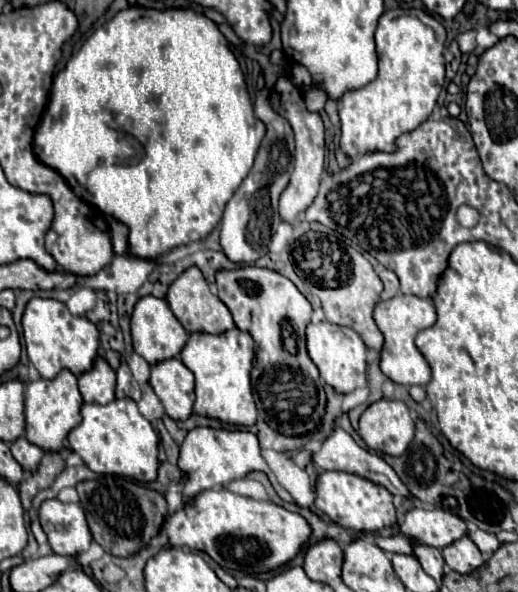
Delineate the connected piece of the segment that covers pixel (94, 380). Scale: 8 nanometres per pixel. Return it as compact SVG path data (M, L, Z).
M98 357L94 369L78 377L78 387L80 387L84 403L106 405L114 399L116 373L102 357Z

